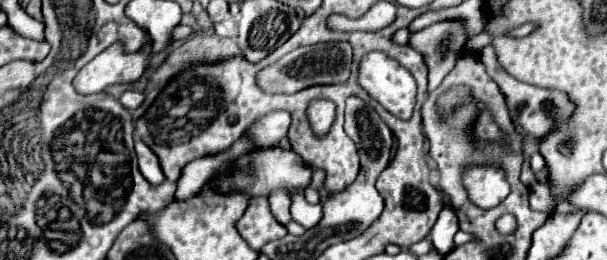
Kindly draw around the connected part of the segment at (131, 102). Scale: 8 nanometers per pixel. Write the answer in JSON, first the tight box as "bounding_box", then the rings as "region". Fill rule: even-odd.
{"bounding_box":[120,91,144,109],"region":[[[126,91],[122,97],[120,97],[120,103],[128,109],[138,109],[142,103],[144,103],[144,93],[140,91]]]}

